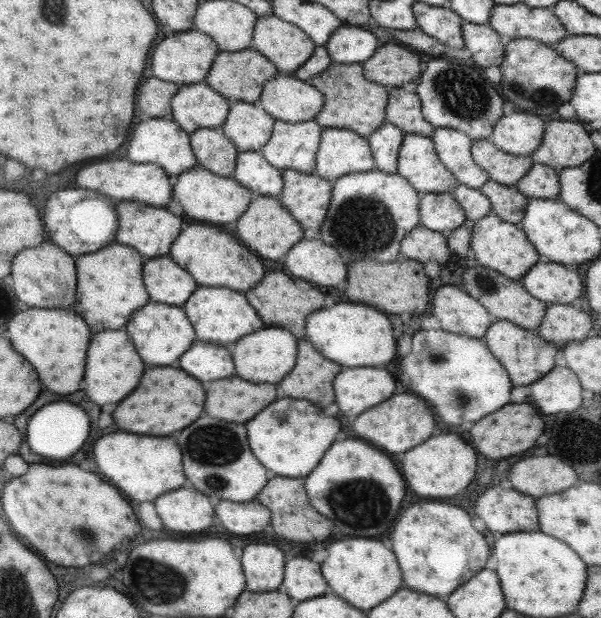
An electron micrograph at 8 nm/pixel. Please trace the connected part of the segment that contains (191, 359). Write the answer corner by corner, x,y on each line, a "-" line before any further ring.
194,341
186,354
180,356
180,368
194,376
196,380
216,380
234,374
232,358
228,346
214,346
206,342

